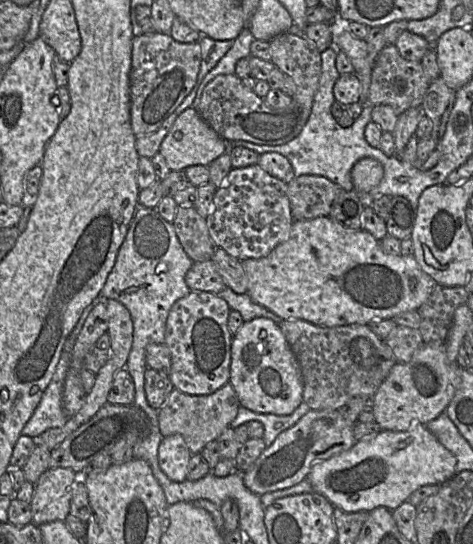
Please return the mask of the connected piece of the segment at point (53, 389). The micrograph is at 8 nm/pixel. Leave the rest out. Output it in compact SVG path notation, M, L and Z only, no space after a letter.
M72 332L67 337L52 379L34 413L22 429L22 435L38 437L46 430L61 427L68 421L69 417L64 413L62 406L62 395L76 338Z

